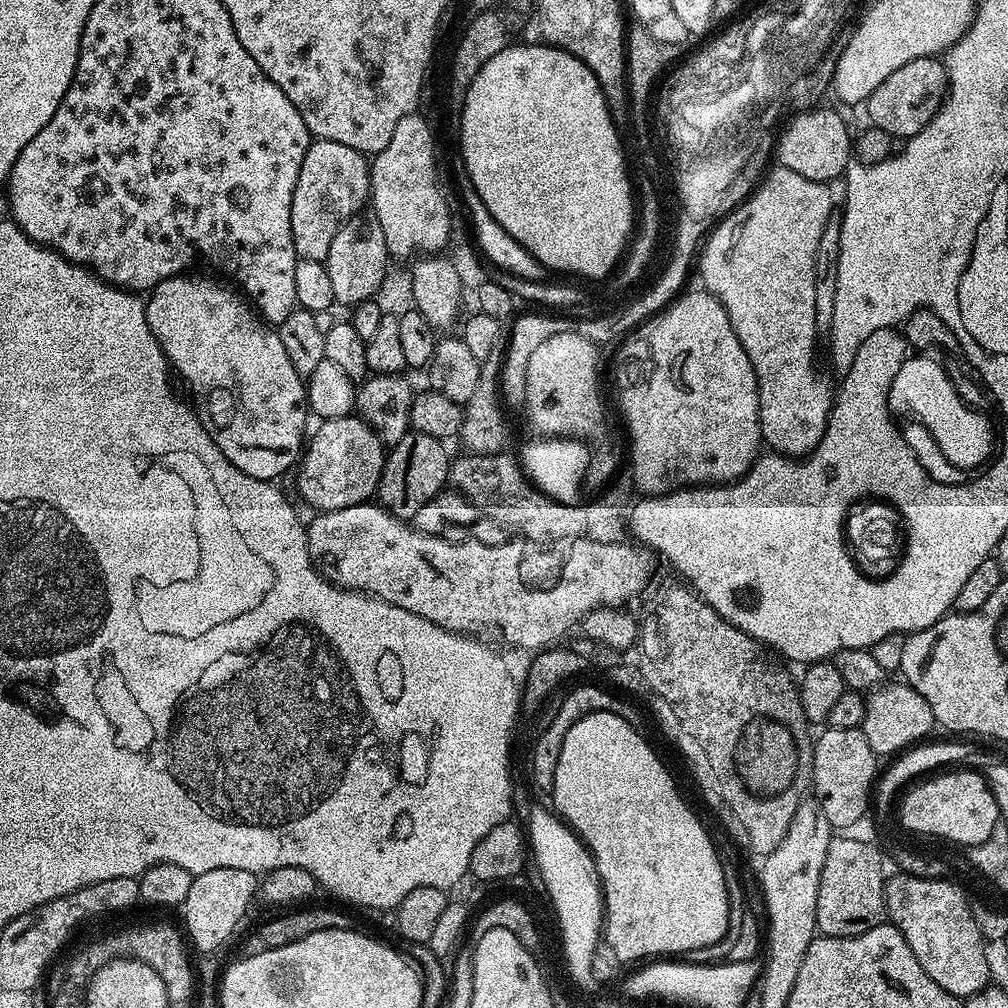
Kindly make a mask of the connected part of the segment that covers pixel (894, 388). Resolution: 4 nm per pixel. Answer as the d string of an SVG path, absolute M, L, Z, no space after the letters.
M914 354L905 357L891 383L889 411L898 416L908 414L928 429L944 456L960 470L970 472L972 468L979 469L982 466L980 464L986 464L993 455L992 426L984 415L963 402L943 366L928 356L931 355Z

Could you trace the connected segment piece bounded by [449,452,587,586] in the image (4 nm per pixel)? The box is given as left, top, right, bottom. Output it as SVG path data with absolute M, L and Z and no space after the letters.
M465 453L464 456L451 461L449 467L449 481L451 485L463 493L465 497L489 520L496 521L504 528L513 533L518 532L527 542L528 549L523 549L519 562L517 563L517 572L520 579L530 586L542 586L555 581L561 565L567 556L570 546L581 539L586 533L586 508L575 504L562 504L552 500L541 490L536 488L524 474L519 461L509 453L496 453L494 455L474 455Z

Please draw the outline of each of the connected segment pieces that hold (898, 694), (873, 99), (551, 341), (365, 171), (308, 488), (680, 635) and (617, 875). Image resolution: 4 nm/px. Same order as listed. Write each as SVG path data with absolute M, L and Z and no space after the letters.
M899 683L881 684L879 688L867 693L864 702L866 714L862 731L866 734L866 742L870 742L870 750L874 750L877 758L892 758L913 745L920 744L927 737L924 735L936 724L930 702L926 702L926 698L922 698L922 694L918 694L918 690L914 690L908 683Z
M927 56L926 58L914 58L914 62L906 62L899 70L894 70L874 94L870 94L866 101L868 116L871 127L881 128L892 135L893 138L907 138L918 134L934 118L934 114L944 105L944 98L948 95L948 70L937 57Z
M554 334L554 338L546 338L534 354L530 354L530 362L526 366L526 398L523 411L528 412L528 424L533 428L535 435L540 438L562 436L573 440L582 440L588 445L587 487L596 488L599 484L607 485L617 475L616 467L620 459L625 459L626 444L622 439L619 427L608 421L608 412L604 409L604 400L600 397L600 380L596 377L596 367L600 364L597 345L592 341L582 338L578 334Z
M313 139L306 158L302 158L302 170L298 170L298 182L290 202L290 230L297 257L324 261L330 254L334 234L369 203L371 190L370 160L365 153L342 146L342 142Z
M356 414L326 420L319 426L316 433L311 433L298 464L300 473L296 476L296 488L301 498L316 508L312 510L320 512L369 503L382 478L386 455L384 441Z
M676 579L677 581L658 580L651 585L650 591L647 593L652 613L642 620L638 628L638 649L640 648L638 667L647 691L652 696L660 692L660 696L664 696L664 700L668 700L668 704L672 704L672 708L676 708L676 716L680 716L680 728L684 728L684 732L688 732L688 736L684 736L684 740L688 740L688 752L692 752L692 760L696 760L696 764L700 764L700 779L698 780L704 780L704 786L700 789L703 799L705 801L716 800L716 804L720 804L720 800L724 800L724 812L728 812L728 818L722 824L728 830L726 831L727 835L744 852L745 850L753 852L757 858L769 856L786 838L786 830L790 830L794 810L798 810L798 806L806 799L812 788L814 736L813 733L808 733L810 725L800 705L797 681L794 676L792 680L791 674L783 668L783 666L785 667L783 663L776 664L777 657L761 641L755 640L753 636L746 634L735 624L726 622L726 618L722 618L711 606L700 599L691 587L685 586L679 579Z
M595 712L574 722L566 742L562 742L562 754L558 754L550 800L560 800L568 820L596 848L607 885L612 944L616 944L620 956L640 956L640 952L664 952L668 948L698 950L718 944L727 932L728 896L713 837L708 837L703 822L676 789L667 766L628 722L616 712Z

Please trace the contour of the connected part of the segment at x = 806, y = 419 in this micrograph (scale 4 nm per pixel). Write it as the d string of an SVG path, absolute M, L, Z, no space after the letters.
M773 167L759 181L758 187L739 207L732 209L707 233L698 252L703 287L722 302L754 366L760 395L760 434L773 453L803 458L814 451L824 437L834 403L834 384L812 365L818 335L815 330L814 258L826 222L834 214L832 192L823 180L802 178L794 170Z

